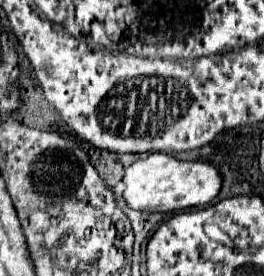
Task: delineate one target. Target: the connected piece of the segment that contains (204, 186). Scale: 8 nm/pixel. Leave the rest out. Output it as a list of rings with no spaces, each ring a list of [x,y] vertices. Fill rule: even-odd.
[[[151,153],[139,161],[135,161],[131,167],[127,167],[125,177],[125,191],[123,199],[131,209],[139,211],[161,211],[161,213],[173,213],[183,211],[189,207],[199,207],[209,203],[217,197],[221,191],[223,177],[221,173],[203,161],[179,161],[165,153]]]

